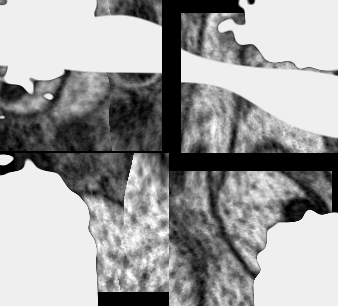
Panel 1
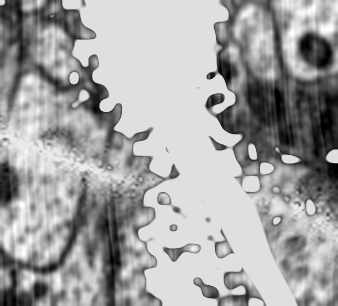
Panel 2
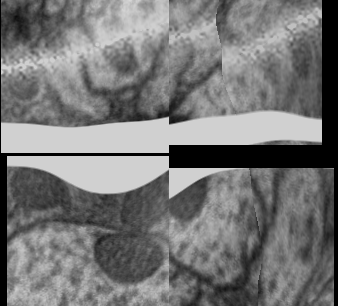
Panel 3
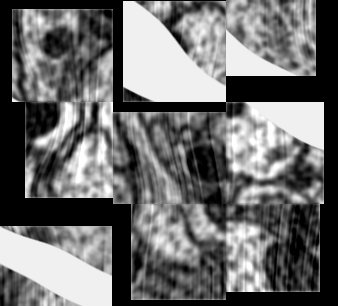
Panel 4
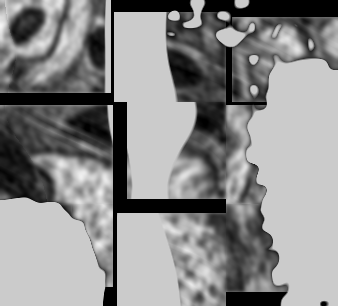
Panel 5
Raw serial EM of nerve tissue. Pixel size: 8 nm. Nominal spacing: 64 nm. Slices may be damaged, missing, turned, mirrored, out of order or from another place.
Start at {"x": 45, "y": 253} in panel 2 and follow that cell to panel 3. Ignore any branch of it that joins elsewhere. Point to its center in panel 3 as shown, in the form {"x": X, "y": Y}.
{"x": 209, "y": 214}

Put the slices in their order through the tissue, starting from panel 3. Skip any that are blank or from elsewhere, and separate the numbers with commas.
3, 5, 4, 1, 2

